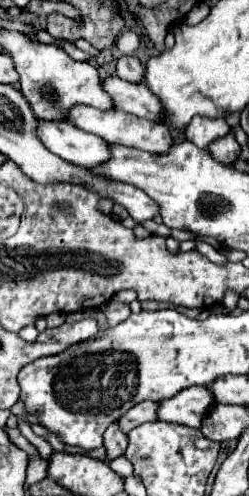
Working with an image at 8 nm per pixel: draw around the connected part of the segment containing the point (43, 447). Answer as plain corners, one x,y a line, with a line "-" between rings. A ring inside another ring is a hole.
19,419
19,431
21,431
21,435
23,435
31,445
35,445
35,447
37,447
39,455
41,455
45,461
49,461
49,459
51,459
51,455
53,455
53,447
51,447
45,439
37,437
37,435
31,431
31,427
27,427
27,425
29,425
29,423
27,423
25,419

